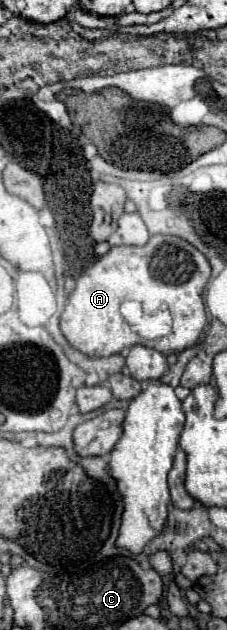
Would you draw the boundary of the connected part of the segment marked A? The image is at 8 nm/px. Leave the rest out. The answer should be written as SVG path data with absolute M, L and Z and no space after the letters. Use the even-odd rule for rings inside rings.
M152 235L144 247L112 247L104 257L100 257L78 277L76 287L70 293L68 305L62 313L60 329L74 349L90 357L110 357L114 353L120 353L124 347L132 347L136 343L154 347L164 355L172 351L184 351L198 343L200 333L206 327L202 291L208 283L208 277L210 263L204 257L204 253L200 253L192 243L174 235ZM128 303L140 305L140 321L146 321L146 325L156 323L156 331L148 331L136 325L136 321L126 313Z

